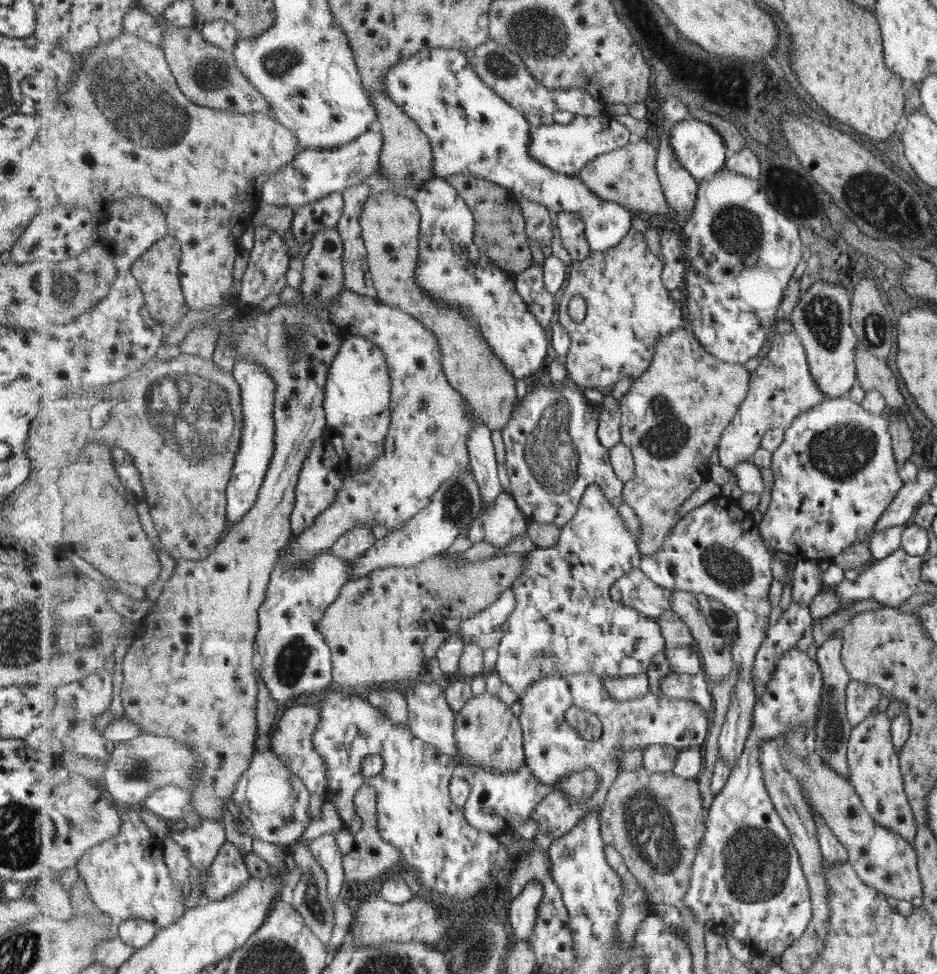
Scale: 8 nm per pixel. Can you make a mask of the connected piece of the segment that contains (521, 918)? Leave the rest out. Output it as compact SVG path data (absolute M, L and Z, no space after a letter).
M529 880L527 886L523 888L523 892L511 904L509 918L513 936L517 938L517 941L529 942L531 939L535 925L537 925L537 917L539 917L539 903L542 901L542 895L541 883Z

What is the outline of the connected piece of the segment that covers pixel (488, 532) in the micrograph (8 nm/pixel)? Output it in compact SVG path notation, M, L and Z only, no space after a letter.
M508 492L501 494L494 506L477 516L466 535L472 544L490 543L502 554L517 536L528 534L528 526L515 498Z

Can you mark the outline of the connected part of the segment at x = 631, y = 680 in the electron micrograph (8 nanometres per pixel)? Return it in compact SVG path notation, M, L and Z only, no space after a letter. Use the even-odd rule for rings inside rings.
M647 673L606 676L602 677L601 683L616 701L625 702L641 698L649 693L649 678Z

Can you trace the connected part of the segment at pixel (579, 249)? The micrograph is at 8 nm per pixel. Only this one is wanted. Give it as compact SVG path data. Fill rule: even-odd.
M561 211L556 216L557 228L563 248L565 248L573 261L582 261L588 258L592 248L585 234L587 225L575 212Z

